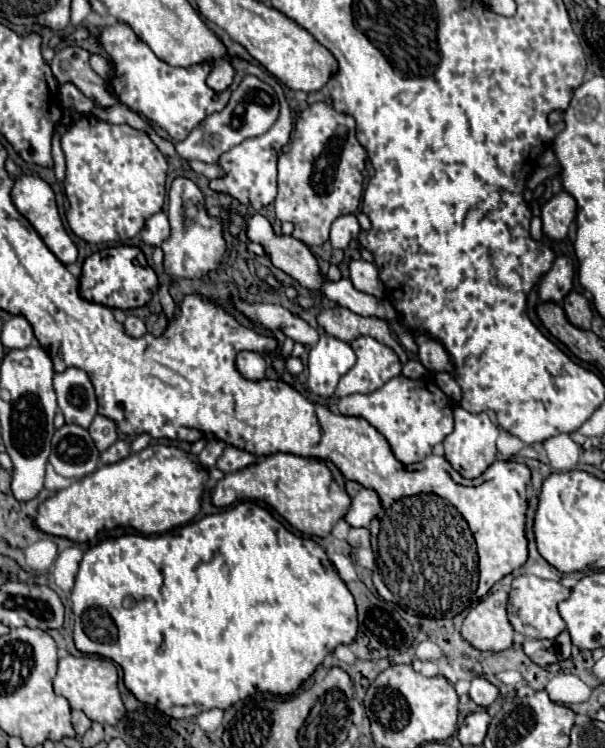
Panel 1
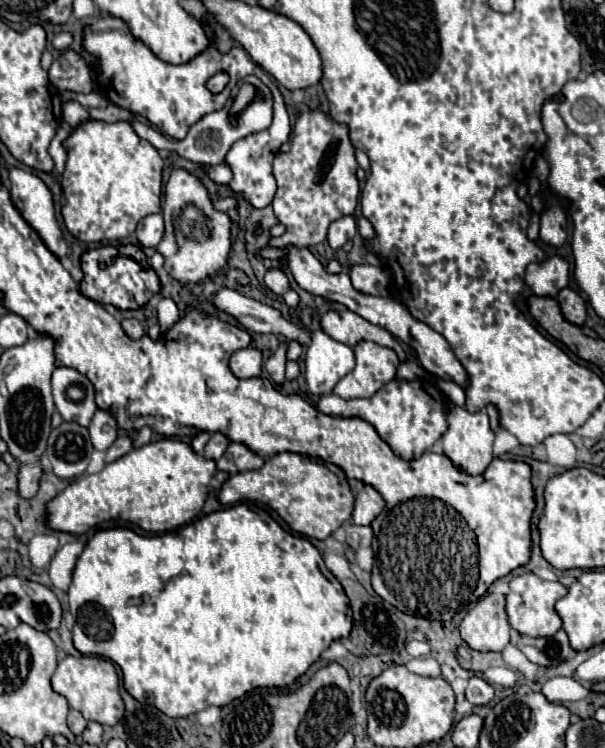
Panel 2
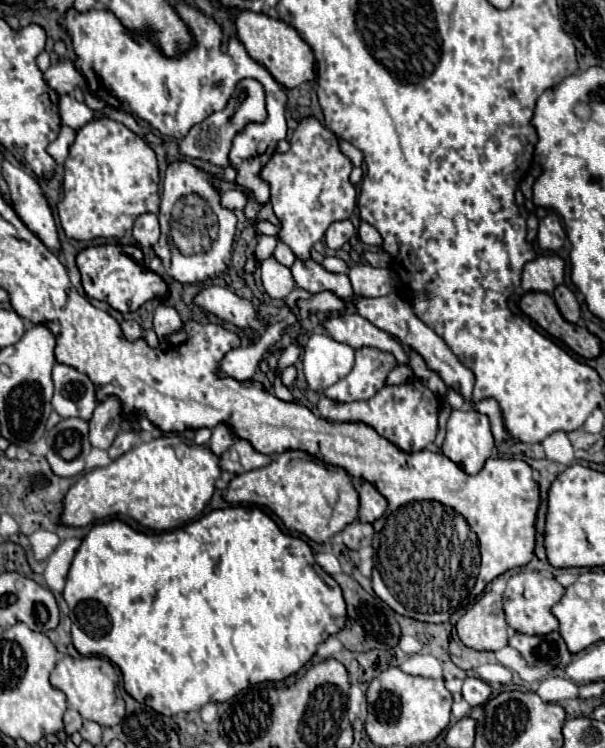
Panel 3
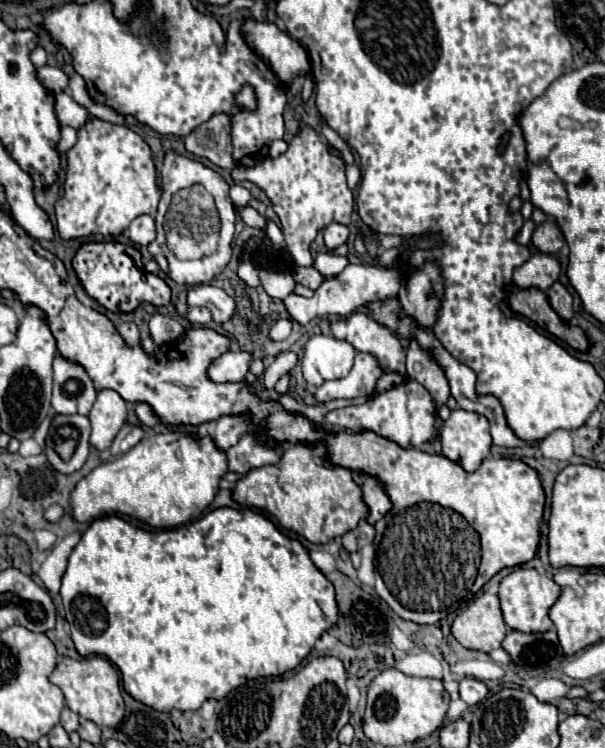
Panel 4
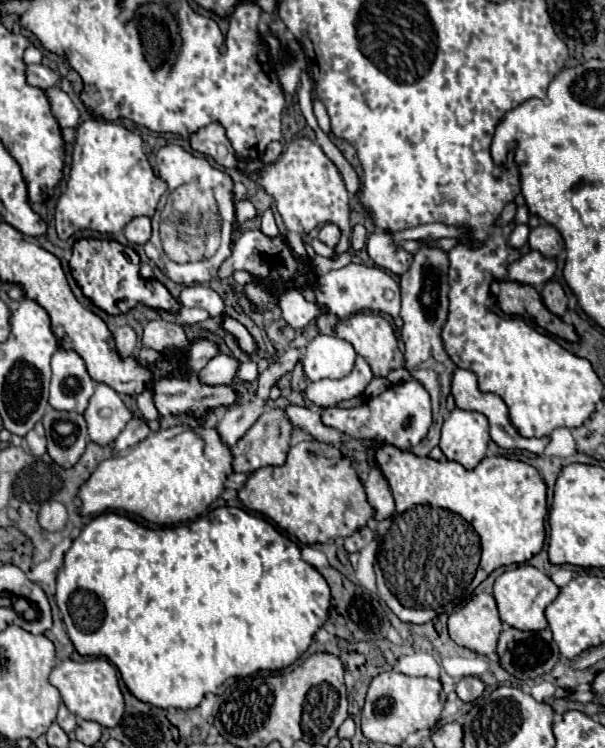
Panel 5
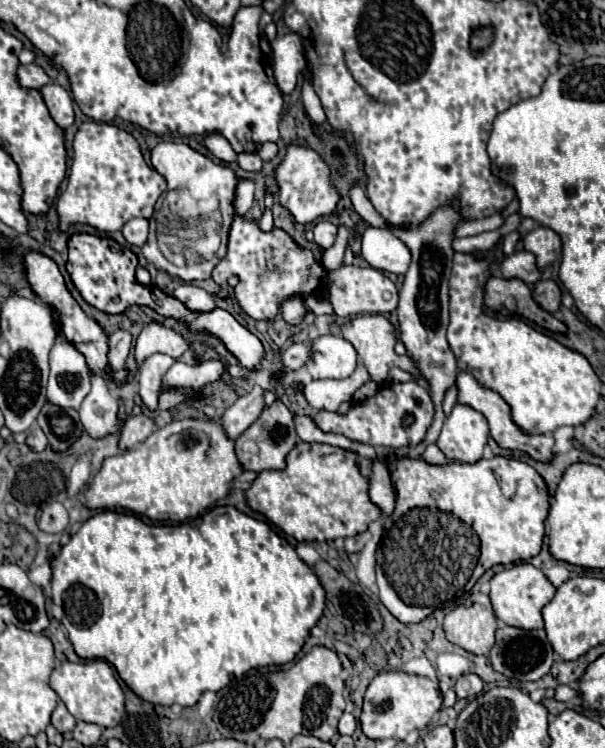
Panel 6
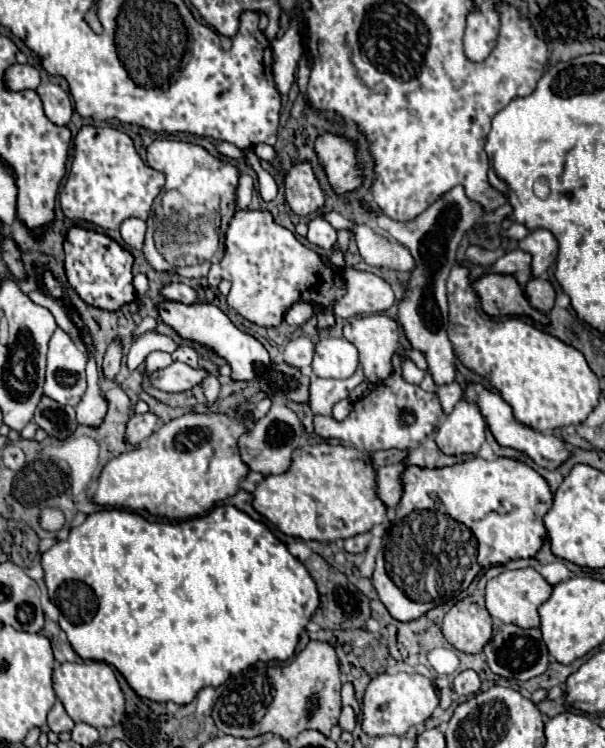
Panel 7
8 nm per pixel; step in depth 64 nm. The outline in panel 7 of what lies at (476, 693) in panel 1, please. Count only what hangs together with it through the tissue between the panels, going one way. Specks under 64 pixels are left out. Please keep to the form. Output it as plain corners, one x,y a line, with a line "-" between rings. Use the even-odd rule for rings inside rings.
464,670
456,676
454,680
454,690
458,696
470,696
470,694
476,694
480,692
480,678
474,670

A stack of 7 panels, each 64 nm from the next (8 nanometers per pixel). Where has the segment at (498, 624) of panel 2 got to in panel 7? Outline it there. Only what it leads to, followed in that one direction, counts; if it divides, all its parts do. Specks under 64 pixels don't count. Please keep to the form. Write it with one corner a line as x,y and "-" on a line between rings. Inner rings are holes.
472,594
452,606
452,610
442,620
442,634
444,638
460,652
466,654
480,654
484,646
492,640
492,616
486,610
486,600
482,594

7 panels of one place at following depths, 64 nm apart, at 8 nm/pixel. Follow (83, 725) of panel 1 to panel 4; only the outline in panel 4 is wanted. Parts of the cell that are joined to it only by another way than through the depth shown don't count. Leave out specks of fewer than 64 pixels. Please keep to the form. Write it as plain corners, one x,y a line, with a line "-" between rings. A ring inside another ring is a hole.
64,708
62,710
62,718
60,718
60,724
64,726
64,730
66,732
74,732
74,730
78,730
78,726
80,726
80,722
78,722
80,718
76,716
76,712
72,712
70,708

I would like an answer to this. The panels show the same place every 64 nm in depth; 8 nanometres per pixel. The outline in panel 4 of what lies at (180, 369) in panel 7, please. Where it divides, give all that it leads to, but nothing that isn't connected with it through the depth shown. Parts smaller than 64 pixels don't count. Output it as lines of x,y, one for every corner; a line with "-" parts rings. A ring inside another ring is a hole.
244,350
224,352
210,364
208,376
214,382
242,382
250,372
250,362
252,362
250,352

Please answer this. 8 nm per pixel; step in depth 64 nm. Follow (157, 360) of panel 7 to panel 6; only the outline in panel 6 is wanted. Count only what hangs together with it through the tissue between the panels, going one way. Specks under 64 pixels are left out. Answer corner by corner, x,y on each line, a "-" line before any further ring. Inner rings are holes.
152,354
150,358
144,360
138,382
140,382
140,400
146,410
150,412
156,410
158,394
162,390
162,378
172,364
174,364
174,358
166,354

